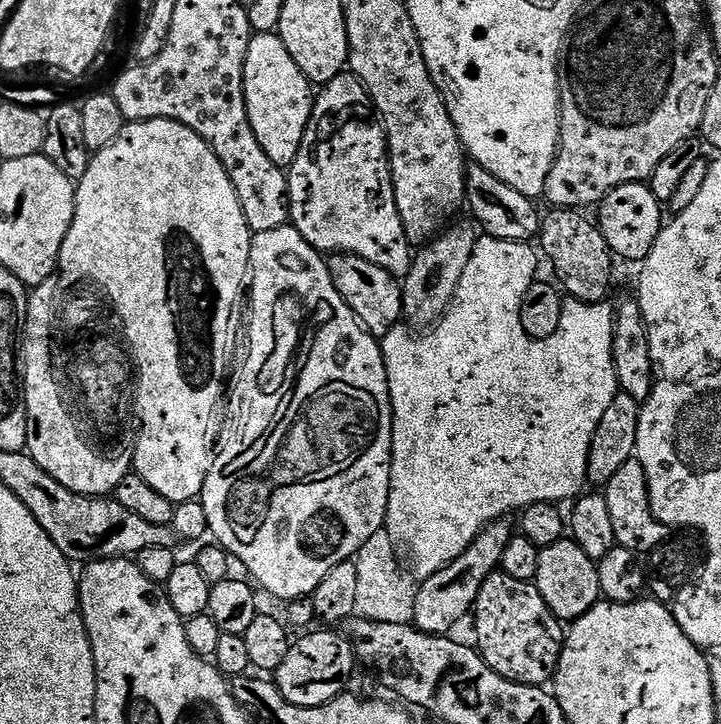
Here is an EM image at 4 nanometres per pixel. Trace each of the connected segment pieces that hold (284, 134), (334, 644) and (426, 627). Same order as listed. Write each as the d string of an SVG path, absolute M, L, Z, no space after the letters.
M257 32L248 41L244 55L244 101L250 126L270 162L282 170L294 162L314 111L313 85L290 58L290 50L276 32Z
M324 630L324 631L328 631L328 632L309 631L307 634L304 634L304 635L309 634L309 636L302 637L301 640L297 642L297 644L295 641L295 643L293 643L291 647L289 647L288 653L286 654L286 658L282 662L282 666L278 666L275 670L274 683L275 683L276 689L279 690L279 692L282 694L282 698L286 698L286 702L290 702L294 706L302 706L303 708L313 708L314 706L322 706L326 702L330 702L332 699L335 698L335 696L341 695L341 693L343 693L345 689L347 689L344 687L346 687L347 684L351 682L352 671L354 671L355 668L358 668L358 661L356 658L355 651L352 647L351 640L345 638L343 635L341 635L341 633L340 633L340 636L341 636L340 637L339 634L336 633L336 630Z
M501 518L489 524L455 562L438 570L438 574L420 584L414 605L415 627L431 636L448 636L451 628L467 612L469 615L473 611L478 594L482 590L482 582L491 572L500 568L502 554L514 535L514 528L512 529L508 522L507 519Z

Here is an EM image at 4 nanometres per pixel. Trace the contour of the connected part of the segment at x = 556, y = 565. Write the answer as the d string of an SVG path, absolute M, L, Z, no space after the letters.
M571 538L545 544L540 548L538 574L534 583L542 594L546 606L561 622L576 620L602 599L597 561L591 560Z

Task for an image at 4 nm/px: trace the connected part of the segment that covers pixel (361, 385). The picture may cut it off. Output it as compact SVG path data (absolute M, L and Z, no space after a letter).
M285 226L278 230L255 233L250 246L250 258L252 317L248 320L248 357L240 368L236 385L233 388L231 385L230 395L226 400L228 421L225 424L223 421L222 439L198 499L204 507L211 539L219 544L229 557L236 559L237 556L249 572L247 575L257 585L260 583L270 595L277 596L278 599L284 600L283 602L291 602L311 597L322 578L326 578L326 574L330 574L334 566L344 560L352 560L363 543L367 540L375 541L376 531L384 528L392 465L392 413L388 407L384 356L380 352L377 337L360 327L360 321L338 294L329 265L320 261L323 259L316 249L304 241L296 228Z

